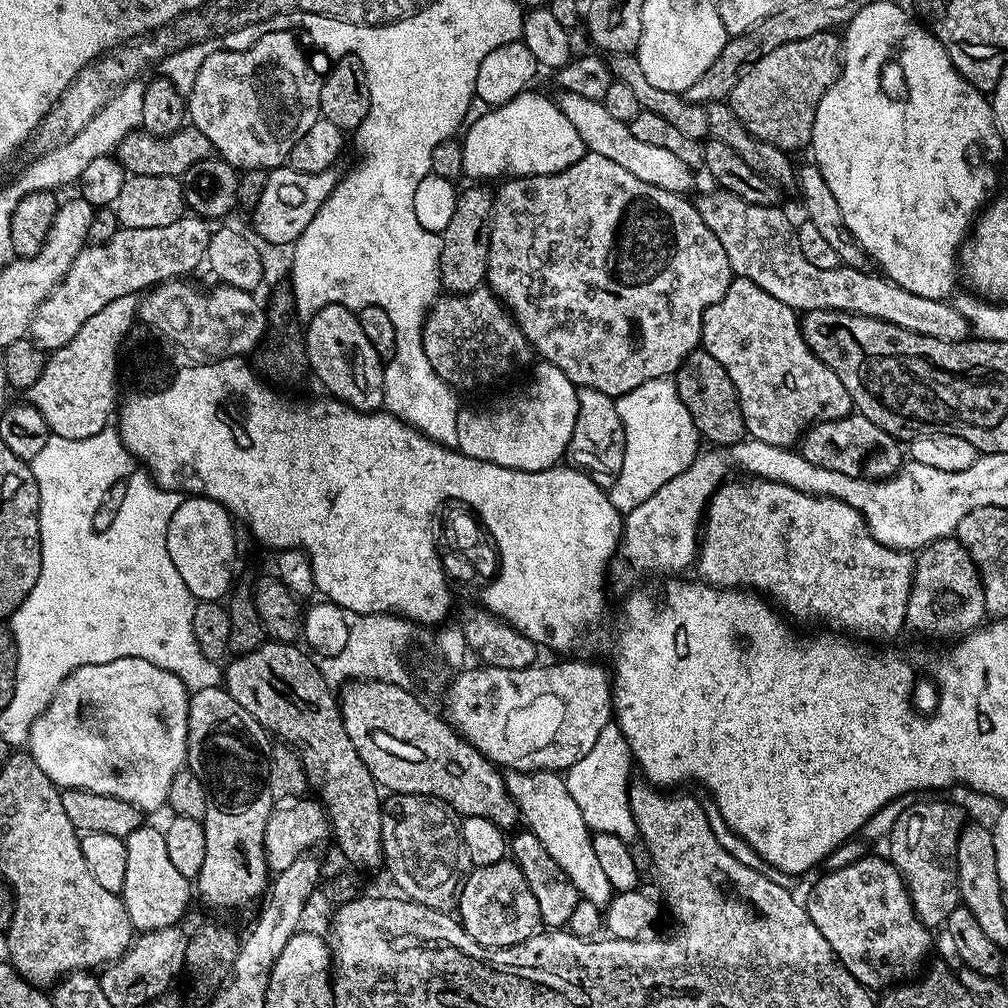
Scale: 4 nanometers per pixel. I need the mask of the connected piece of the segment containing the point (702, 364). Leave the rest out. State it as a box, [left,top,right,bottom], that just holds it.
[674,350,746,446]

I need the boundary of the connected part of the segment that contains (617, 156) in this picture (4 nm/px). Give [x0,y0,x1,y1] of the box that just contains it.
[558,91,693,193]

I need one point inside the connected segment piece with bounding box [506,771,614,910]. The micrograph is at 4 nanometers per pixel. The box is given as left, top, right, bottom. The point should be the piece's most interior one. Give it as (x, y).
(544, 800)

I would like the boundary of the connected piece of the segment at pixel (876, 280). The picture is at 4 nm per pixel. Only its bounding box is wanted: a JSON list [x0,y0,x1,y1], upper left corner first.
[695,190,970,343]

